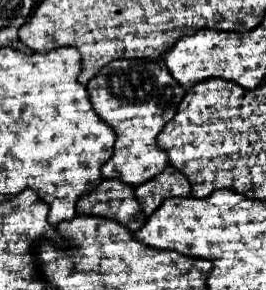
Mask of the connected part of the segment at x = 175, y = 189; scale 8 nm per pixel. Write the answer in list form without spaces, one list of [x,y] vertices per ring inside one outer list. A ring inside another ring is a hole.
[[[167,167],[161,175],[157,175],[155,179],[147,181],[145,185],[139,187],[141,191],[137,193],[139,199],[143,199],[139,205],[143,209],[143,213],[149,217],[165,199],[169,197],[189,197],[191,195],[191,185],[187,181],[187,177],[175,169],[175,167]]]

